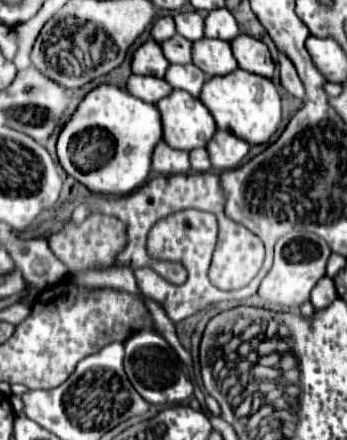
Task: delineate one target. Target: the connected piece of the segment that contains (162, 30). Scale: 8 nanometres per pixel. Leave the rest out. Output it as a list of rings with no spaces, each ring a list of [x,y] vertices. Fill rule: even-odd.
[[[164,16],[164,18],[158,18],[152,26],[152,36],[156,42],[164,42],[168,38],[172,38],[176,34],[176,26],[174,26],[174,20],[172,16]]]

